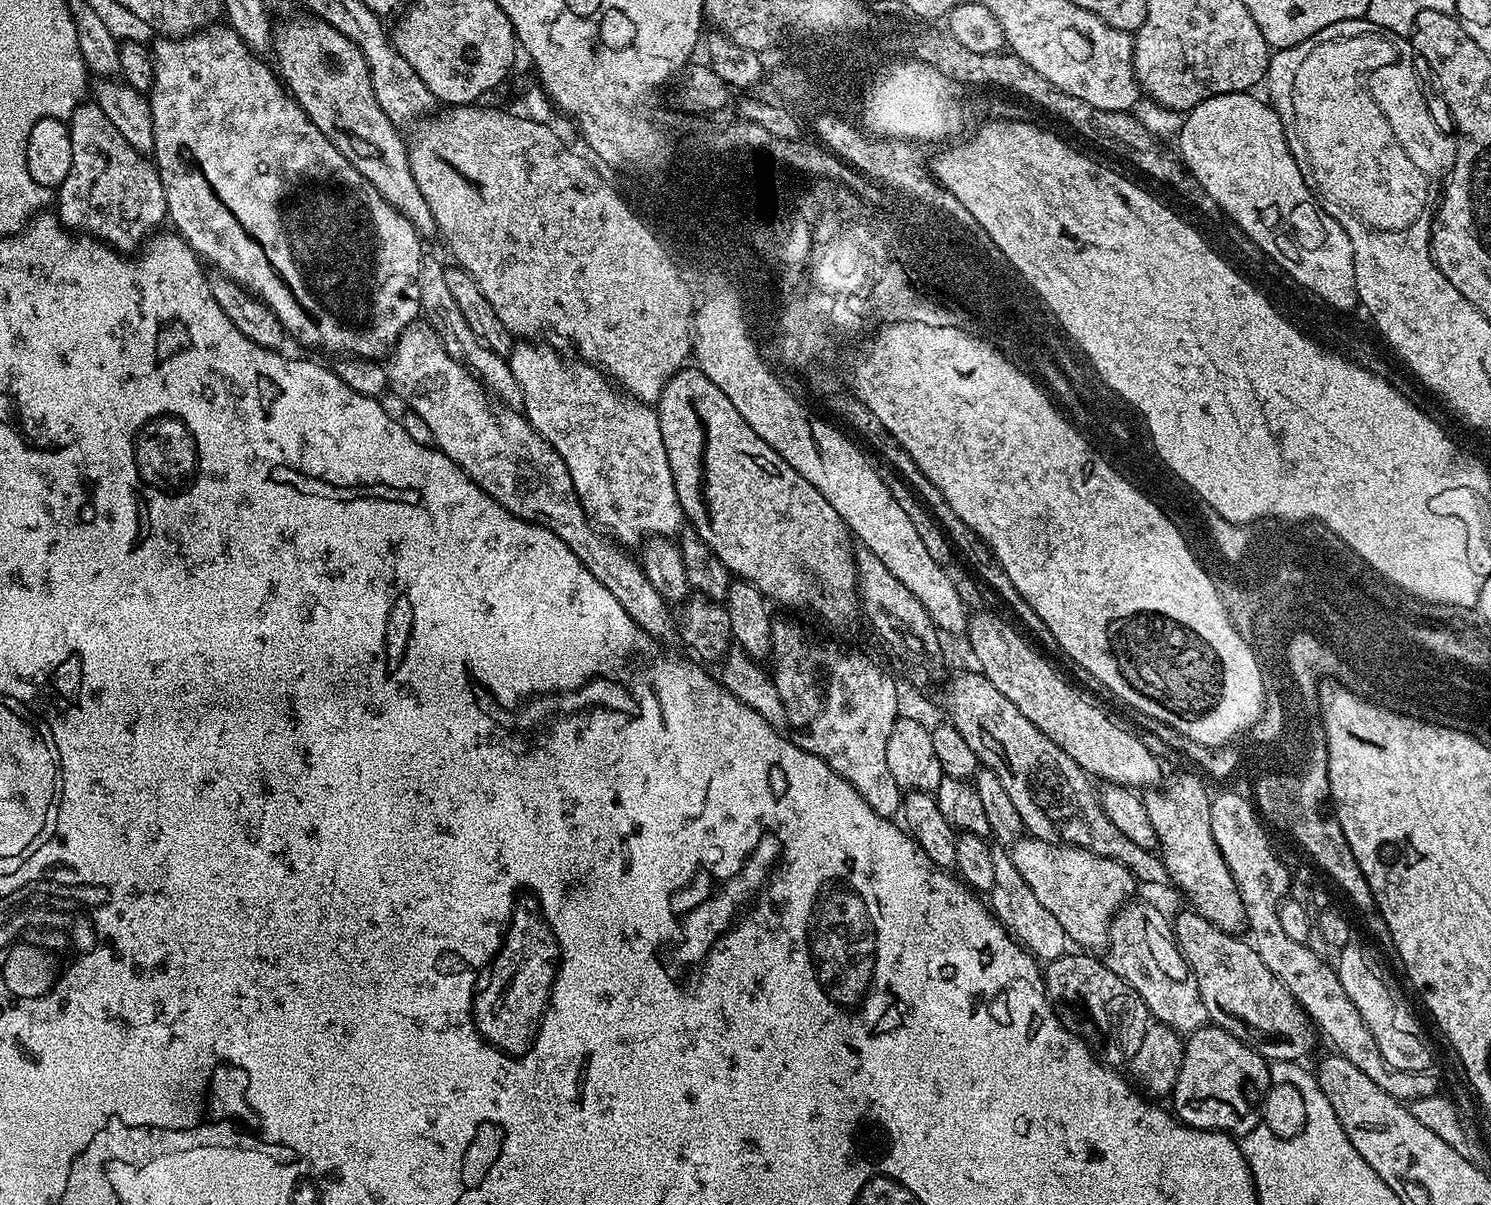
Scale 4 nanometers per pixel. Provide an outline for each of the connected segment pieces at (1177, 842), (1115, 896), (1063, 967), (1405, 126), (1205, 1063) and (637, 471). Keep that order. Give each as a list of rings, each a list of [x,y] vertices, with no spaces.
[[[1199,775],[1196,776],[1180,776],[1168,785],[1165,783],[1159,790],[1149,791],[1143,797],[1143,802],[1157,834],[1158,852],[1168,871],[1169,881],[1173,885],[1176,883],[1188,895],[1192,903],[1189,905],[1202,918],[1224,932],[1236,934],[1246,924],[1244,902],[1236,879],[1232,877],[1218,850],[1218,842],[1214,840],[1211,826],[1212,796],[1203,784],[1205,781]]]
[[[1031,834],[1025,835],[1011,845],[1010,855],[1014,866],[1018,866],[1018,874],[1026,878],[1026,886],[1030,886],[1038,902],[1042,902],[1042,906],[1050,910],[1054,918],[1058,918],[1058,923],[1062,926],[1062,930],[1066,930],[1073,945],[1081,944],[1084,947],[1081,949],[1084,950],[1103,949],[1107,945],[1108,928],[1113,918],[1125,904],[1129,903],[1131,896],[1128,895],[1138,888],[1138,881],[1129,868],[1122,866],[1116,860],[1102,858],[1088,850],[1075,848],[1073,844],[1051,844],[1045,840],[1037,840]]]
[[[1095,955],[1059,956],[1056,960],[1047,961],[1043,969],[1044,989],[1052,1002],[1056,1015],[1077,1034],[1084,1031],[1096,1035],[1094,1055],[1102,1064],[1116,1070],[1124,1064],[1131,1065],[1134,1054],[1142,1046],[1142,1038],[1146,1038],[1146,1030],[1150,1023],[1150,1013],[1146,1002],[1127,984],[1114,970],[1108,968],[1103,959],[1095,960]]]
[[[1380,64],[1369,71],[1366,76],[1368,93],[1378,102],[1378,110],[1390,122],[1390,130],[1394,130],[1394,138],[1410,154],[1410,162],[1418,166],[1418,170],[1426,173],[1429,181],[1443,181],[1451,173],[1456,161],[1456,142],[1440,129],[1438,121],[1432,117],[1428,109],[1428,100],[1424,97],[1424,88],[1420,85],[1420,76],[1412,64]]]
[[[1205,1026],[1187,1037],[1182,1070],[1178,1070],[1176,1085],[1172,1087],[1170,1108],[1176,1119],[1187,1124],[1189,1128],[1199,1128],[1206,1132],[1226,1132],[1233,1138],[1243,1138],[1261,1123],[1261,1105],[1271,1084],[1269,1061],[1255,1048],[1239,1036],[1231,1036],[1225,1028]]]
[[[544,342],[517,343],[506,359],[514,378],[518,378],[518,386],[522,386],[523,415],[527,416],[534,426],[534,430],[538,434],[542,434],[542,438],[546,438],[546,442],[550,442],[550,446],[554,446],[554,450],[558,450],[562,462],[566,462],[566,466],[570,470],[570,478],[574,482],[574,490],[580,495],[580,504],[583,506],[584,511],[588,513],[588,519],[599,525],[605,533],[610,534],[611,539],[620,546],[629,546],[628,544],[639,546],[645,540],[654,536],[675,537],[681,531],[685,518],[683,510],[680,509],[678,494],[674,490],[674,478],[670,470],[670,462],[666,458],[666,446],[662,442],[662,430],[660,429],[660,420],[656,417],[655,407],[649,406],[647,403],[627,394],[621,394],[615,387],[612,387],[613,389],[608,387],[609,381],[605,373],[601,372],[599,368],[587,362],[581,362],[576,358],[563,360],[554,349],[547,348],[546,345],[540,343]]]

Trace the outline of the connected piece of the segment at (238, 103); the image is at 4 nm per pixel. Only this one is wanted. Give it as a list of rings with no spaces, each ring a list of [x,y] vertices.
[[[208,26],[194,31],[191,35],[179,38],[160,38],[151,49],[154,60],[154,86],[150,93],[152,105],[152,121],[154,122],[154,163],[162,178],[162,186],[166,190],[166,206],[171,227],[180,233],[180,237],[188,243],[201,261],[207,262],[215,271],[229,276],[235,284],[241,284],[252,295],[270,309],[282,322],[293,340],[297,340],[305,349],[328,348],[332,352],[340,352],[344,358],[383,361],[391,357],[398,338],[411,324],[417,323],[420,311],[420,295],[418,294],[418,270],[422,259],[420,243],[422,237],[416,227],[411,224],[378,190],[353,166],[310,122],[310,118],[302,110],[302,106],[289,93],[277,75],[267,64],[267,59],[251,52],[246,42],[231,26],[214,28]]]

